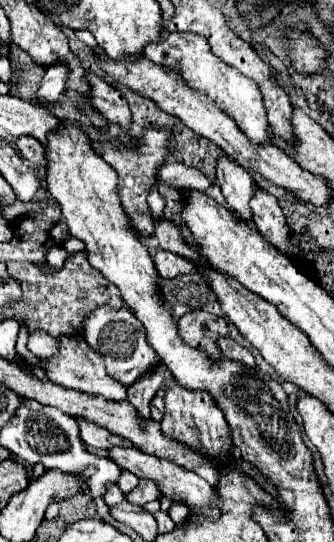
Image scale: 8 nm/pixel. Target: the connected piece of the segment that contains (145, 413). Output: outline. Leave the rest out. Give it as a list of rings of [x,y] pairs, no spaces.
[[[160,361],[156,365],[156,371],[148,371],[148,375],[144,375],[144,379],[140,379],[140,383],[134,383],[132,387],[128,387],[128,401],[146,419],[150,417],[152,397],[164,387],[164,371],[166,371],[164,361]]]

